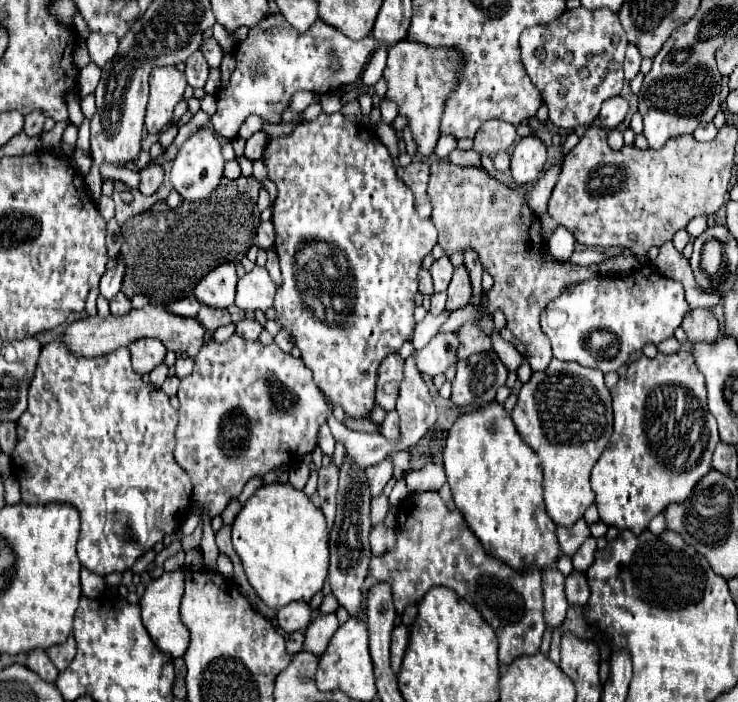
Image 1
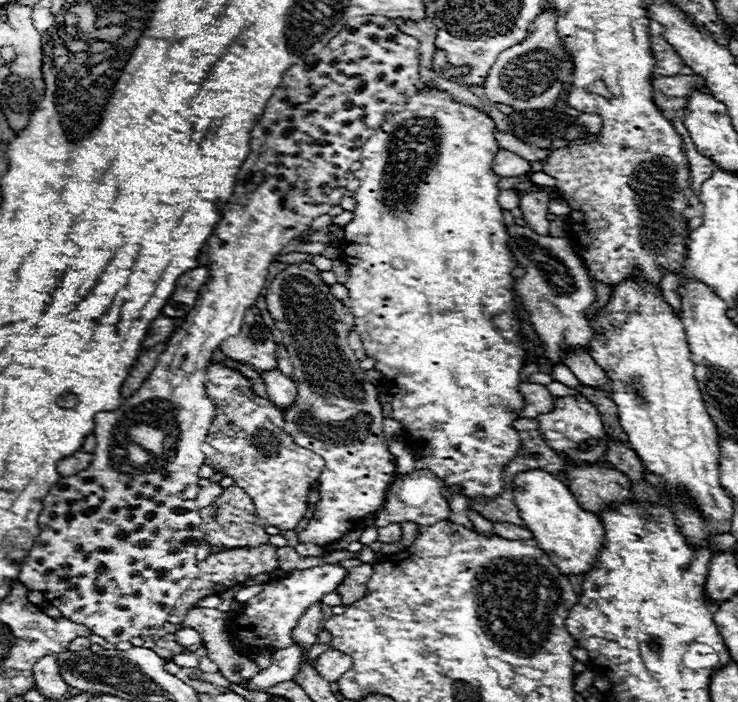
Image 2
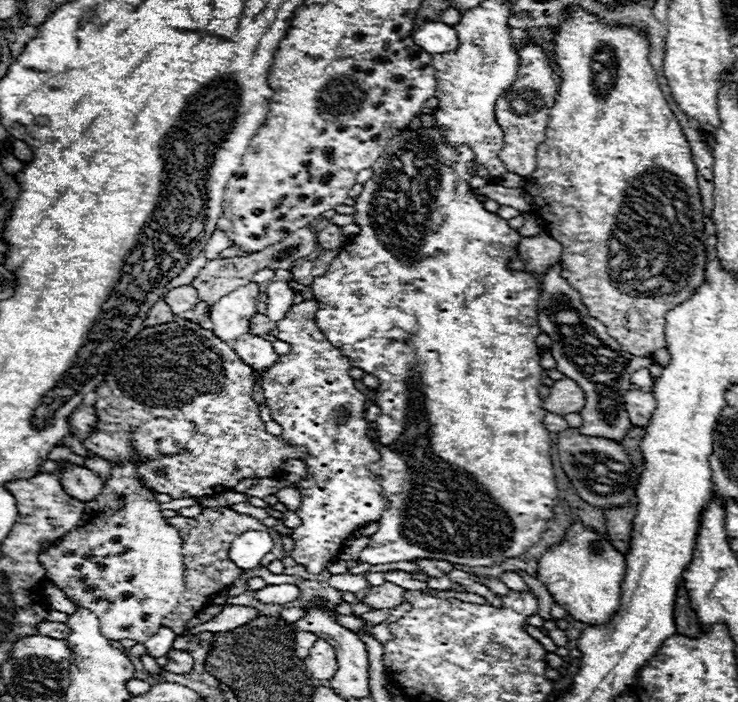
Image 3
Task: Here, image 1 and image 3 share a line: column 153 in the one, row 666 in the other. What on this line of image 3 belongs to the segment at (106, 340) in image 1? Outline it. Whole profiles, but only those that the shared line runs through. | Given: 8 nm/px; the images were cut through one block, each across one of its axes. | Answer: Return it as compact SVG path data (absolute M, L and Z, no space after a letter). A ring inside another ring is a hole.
M318 638L310 648L308 658L304 660L304 666L316 680L326 682L336 674L336 668L338 668L336 650L324 638Z

